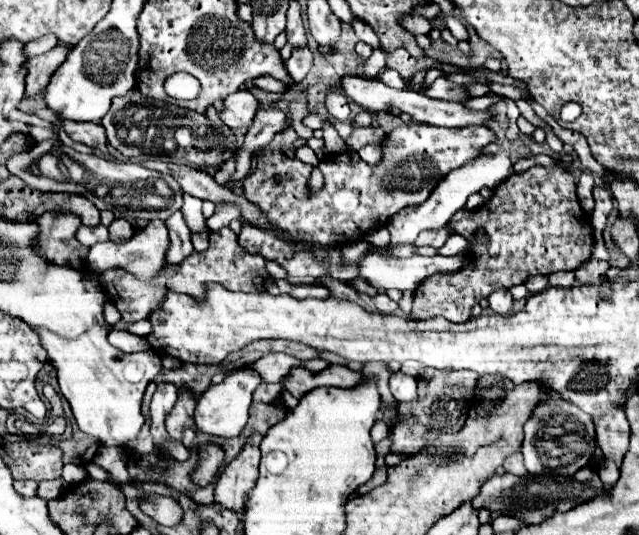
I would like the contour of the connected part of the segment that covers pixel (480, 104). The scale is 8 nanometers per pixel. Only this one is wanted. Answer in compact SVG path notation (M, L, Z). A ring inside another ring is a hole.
M492 95L490 97L482 96L482 97L474 97L471 99L468 99L463 104L467 105L467 107L471 107L471 109L475 110L486 110L489 107L493 106L497 103L497 101L500 101L502 98L498 95Z

